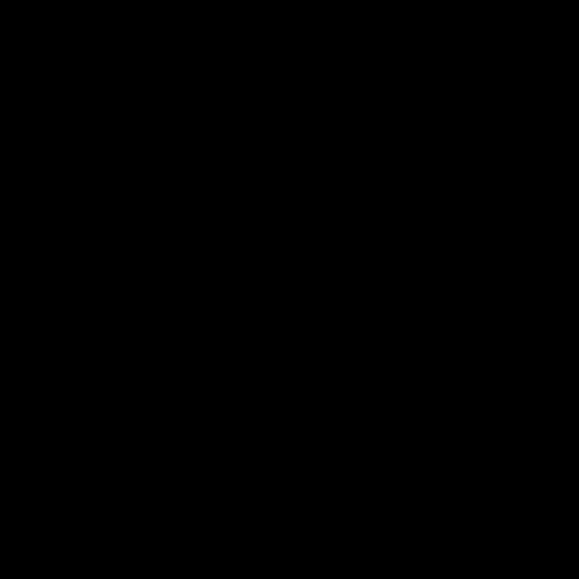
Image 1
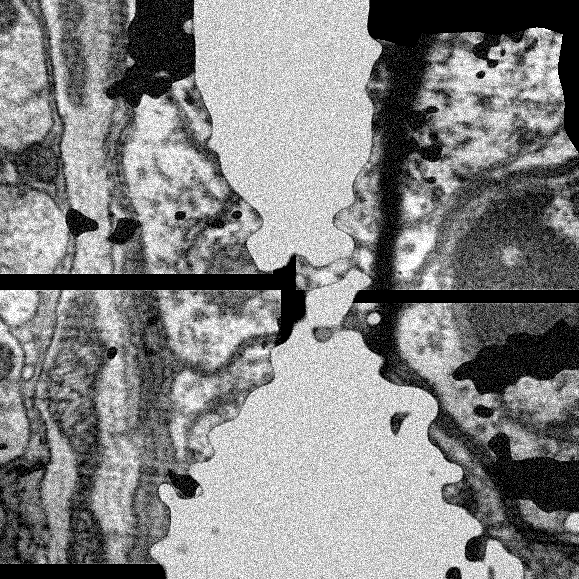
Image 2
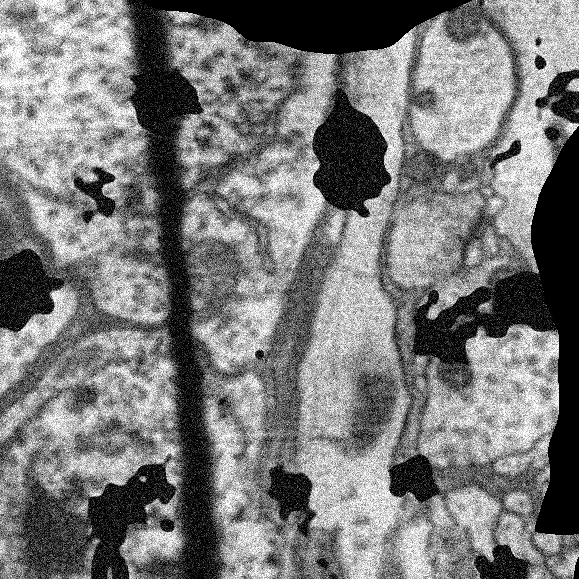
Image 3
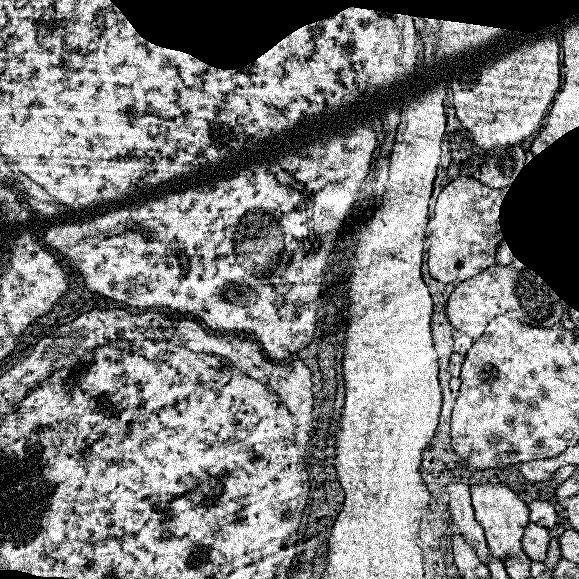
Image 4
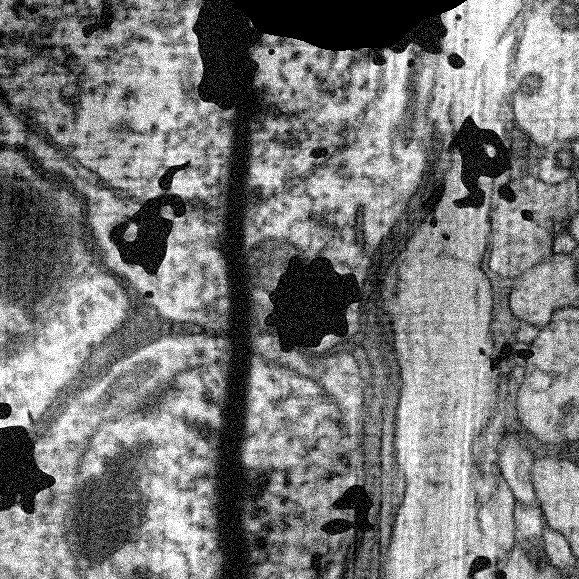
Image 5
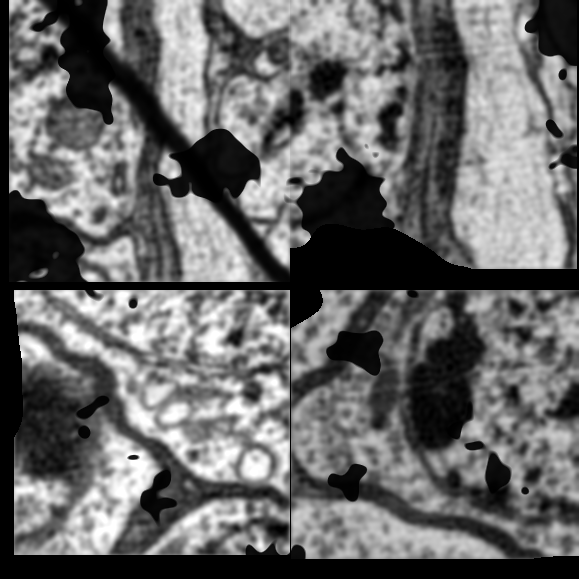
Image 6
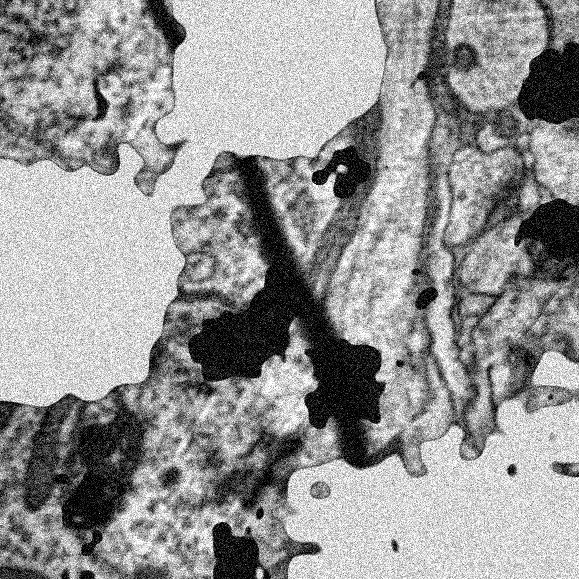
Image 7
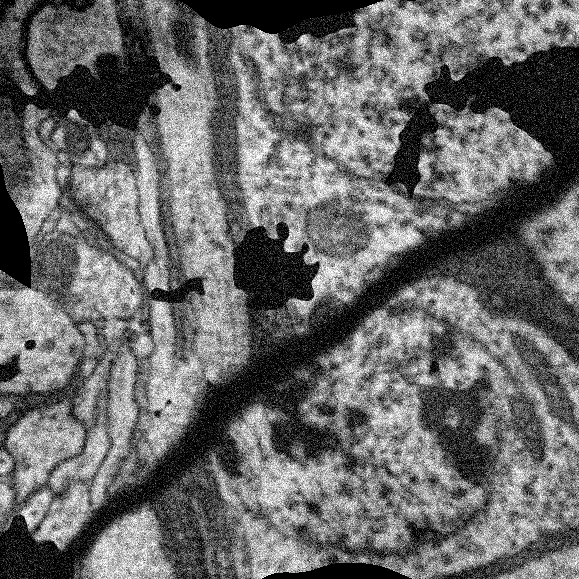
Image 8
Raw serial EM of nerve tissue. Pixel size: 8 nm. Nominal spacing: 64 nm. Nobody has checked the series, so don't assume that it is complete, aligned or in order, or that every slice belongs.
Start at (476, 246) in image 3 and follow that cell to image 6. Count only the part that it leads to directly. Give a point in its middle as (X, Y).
(285, 133)

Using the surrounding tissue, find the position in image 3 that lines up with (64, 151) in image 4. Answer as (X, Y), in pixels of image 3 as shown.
(42, 138)

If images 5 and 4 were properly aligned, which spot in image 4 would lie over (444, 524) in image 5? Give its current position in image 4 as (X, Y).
(382, 540)

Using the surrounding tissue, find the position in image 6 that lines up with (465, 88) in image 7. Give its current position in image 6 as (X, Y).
(241, 13)

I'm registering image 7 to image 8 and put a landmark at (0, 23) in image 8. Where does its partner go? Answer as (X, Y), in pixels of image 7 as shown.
(572, 9)

